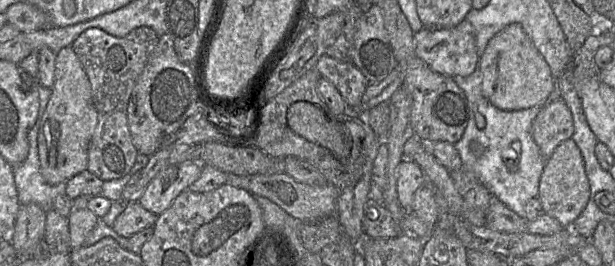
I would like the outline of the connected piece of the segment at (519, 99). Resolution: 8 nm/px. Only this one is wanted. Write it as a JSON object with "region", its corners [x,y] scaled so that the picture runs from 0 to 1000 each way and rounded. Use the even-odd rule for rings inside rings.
{"region":[[[844,86],[823,98],[795,154],[782,263],[787,357],[803,398],[821,417],[885,398],[904,327],[894,248]]]}

